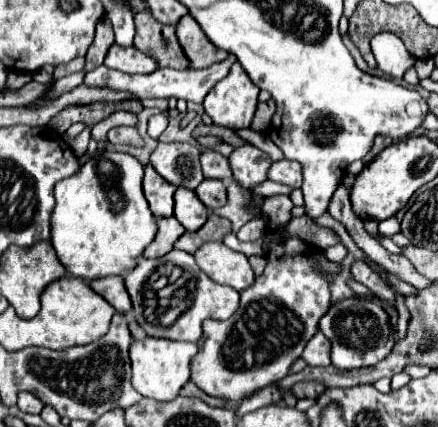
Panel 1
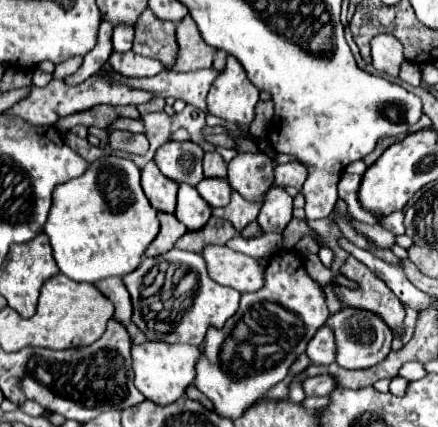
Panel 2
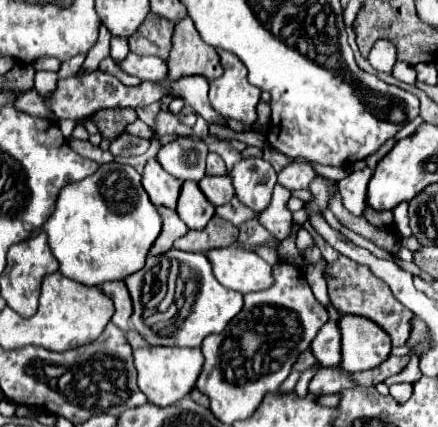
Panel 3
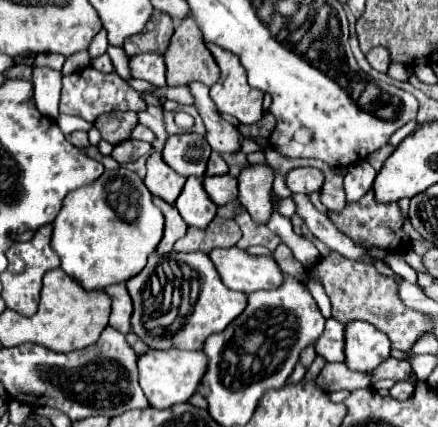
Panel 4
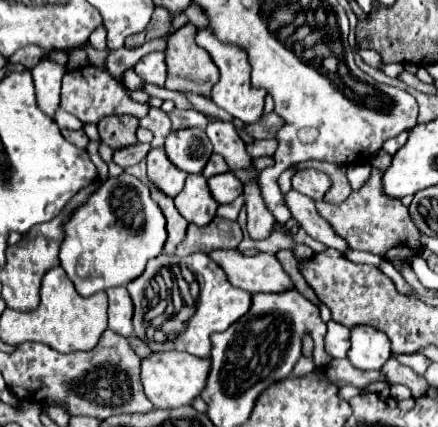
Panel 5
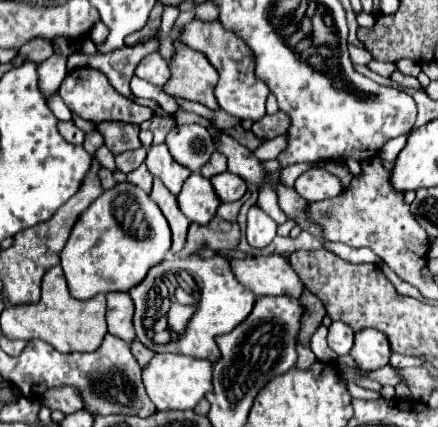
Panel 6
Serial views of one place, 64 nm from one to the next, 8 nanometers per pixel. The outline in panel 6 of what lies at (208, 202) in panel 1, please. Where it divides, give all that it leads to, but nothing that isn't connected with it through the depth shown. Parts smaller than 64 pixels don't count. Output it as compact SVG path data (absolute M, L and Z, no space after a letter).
M222 172L220 176L212 176L210 182L212 182L212 186L214 186L214 190L222 202L240 200L248 190L246 182L232 172Z

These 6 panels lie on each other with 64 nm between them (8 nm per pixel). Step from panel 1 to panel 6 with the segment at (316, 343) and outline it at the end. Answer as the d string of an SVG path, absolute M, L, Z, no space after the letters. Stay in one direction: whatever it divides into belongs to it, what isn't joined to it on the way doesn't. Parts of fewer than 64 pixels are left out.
M332 322L332 326L328 328L328 346L338 356L344 356L344 354L350 352L352 340L354 340L354 330L348 328L348 324L344 324L344 322Z

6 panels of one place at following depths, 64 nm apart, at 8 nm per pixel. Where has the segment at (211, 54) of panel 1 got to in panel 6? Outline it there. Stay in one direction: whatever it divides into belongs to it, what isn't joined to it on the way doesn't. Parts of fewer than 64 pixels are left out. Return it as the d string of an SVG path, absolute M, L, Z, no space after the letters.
M176 40L174 46L176 54L170 62L172 78L164 86L164 92L184 100L200 102L210 110L218 110L214 98L214 86L218 82L216 68L212 68L212 64L200 52L180 44L180 40Z

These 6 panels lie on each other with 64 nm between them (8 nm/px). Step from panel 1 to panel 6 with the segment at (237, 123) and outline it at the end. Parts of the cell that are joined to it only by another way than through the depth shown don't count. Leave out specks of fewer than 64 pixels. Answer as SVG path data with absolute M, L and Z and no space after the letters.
M192 20L180 30L178 38L182 40L182 44L202 52L208 58L208 62L218 70L220 80L216 84L216 100L222 110L240 120L244 118L260 120L266 114L266 98L270 90L262 80L256 80L254 76L256 60L252 56L252 50L234 32L228 32L224 26L220 26L220 20L214 22Z

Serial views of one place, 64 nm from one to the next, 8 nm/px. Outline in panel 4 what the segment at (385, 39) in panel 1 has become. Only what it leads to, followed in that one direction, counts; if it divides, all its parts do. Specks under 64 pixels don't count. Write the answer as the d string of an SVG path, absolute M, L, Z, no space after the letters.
M372 48L370 52L366 52L366 60L378 72L386 72L390 66L390 56L388 56L388 50L384 48Z

